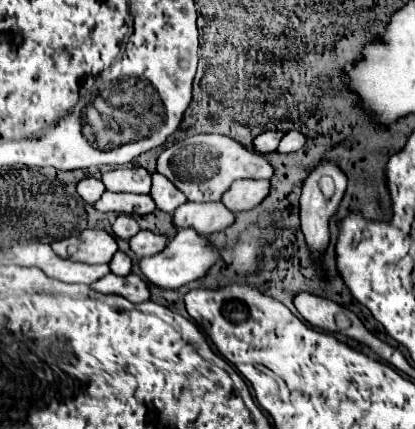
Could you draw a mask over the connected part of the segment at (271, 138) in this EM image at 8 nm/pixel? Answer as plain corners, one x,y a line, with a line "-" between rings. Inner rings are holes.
263,132
253,138
253,150
259,154
269,154
277,148
281,138
283,138
283,132

